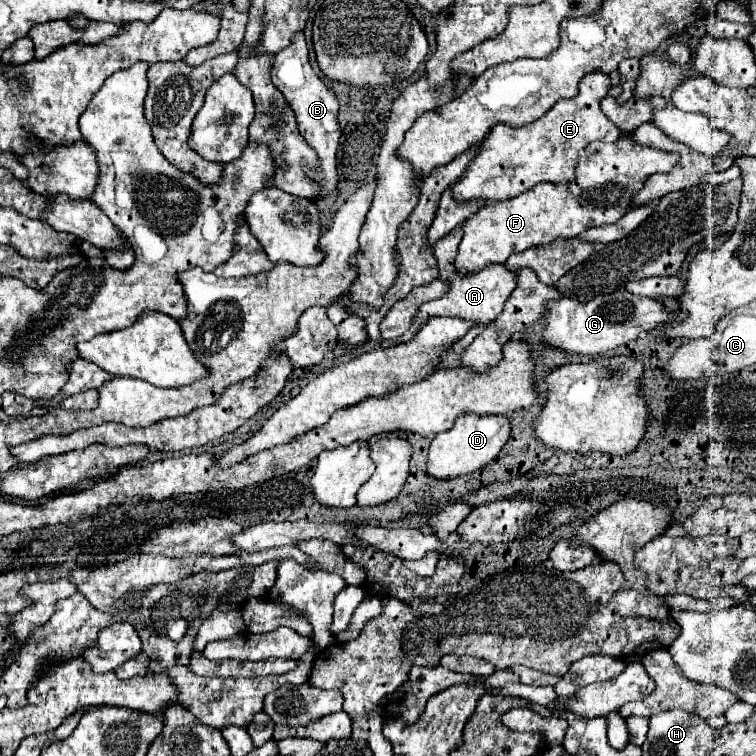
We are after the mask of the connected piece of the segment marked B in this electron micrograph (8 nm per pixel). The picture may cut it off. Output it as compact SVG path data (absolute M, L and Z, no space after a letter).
M298 33L290 47L278 51L274 55L274 67L272 67L272 83L284 93L286 101L290 103L296 121L298 121L298 131L300 135L308 141L310 147L314 147L320 165L318 169L306 169L306 175L320 185L320 195L328 197L336 191L338 187L338 171L336 171L336 151L338 151L338 141L340 141L340 125L338 125L338 99L334 91L330 91L324 81L314 73L308 61L308 47L304 41L304 33Z

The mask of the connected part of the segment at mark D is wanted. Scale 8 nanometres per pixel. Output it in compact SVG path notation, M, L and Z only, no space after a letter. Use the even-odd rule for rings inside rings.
M466 413L456 419L454 427L436 435L428 453L428 475L438 479L452 479L458 475L474 473L490 463L510 439L510 421L502 415L476 415Z

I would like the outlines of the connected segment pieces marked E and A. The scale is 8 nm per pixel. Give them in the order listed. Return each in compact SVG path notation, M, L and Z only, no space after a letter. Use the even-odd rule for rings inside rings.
M594 71L580 81L580 93L574 99L556 103L546 115L528 123L528 127L508 127L504 123L496 125L482 141L482 147L468 165L466 173L452 185L454 199L510 199L542 181L572 181L576 177L574 167L580 149L584 149L590 141L616 141L622 135L600 109L600 101L608 95L608 89L610 77L602 71Z
M456 227L446 237L438 239L434 243L434 253L436 253L436 259L438 259L438 269L440 269L440 279L450 283L452 287L442 299L424 303L420 307L418 317L414 321L414 329L420 329L422 323L430 317L452 317L452 315L454 317L458 315L460 319L470 319L476 325L486 325L502 313L502 307L504 307L506 299L516 289L518 275L514 271L508 271L504 265L488 265L482 271L478 271L476 275L460 275L460 271L456 271L456 265L454 265L458 243L460 243L460 227Z

